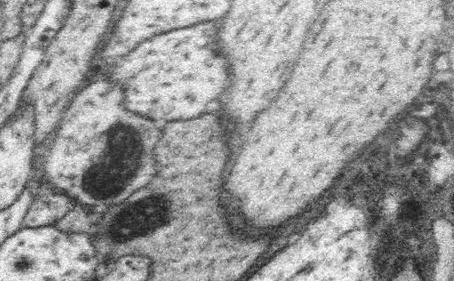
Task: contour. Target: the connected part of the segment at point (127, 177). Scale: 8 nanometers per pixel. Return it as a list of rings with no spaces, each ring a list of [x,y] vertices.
[[[96,81],[82,89],[71,99],[70,107],[63,111],[62,123],[58,131],[54,132],[54,139],[50,145],[50,155],[46,163],[42,161],[45,182],[54,183],[70,198],[86,206],[113,206],[125,202],[137,189],[146,187],[157,174],[157,159],[153,158],[154,145],[160,141],[160,129],[154,121],[134,115],[122,107],[122,87],[110,81]]]

